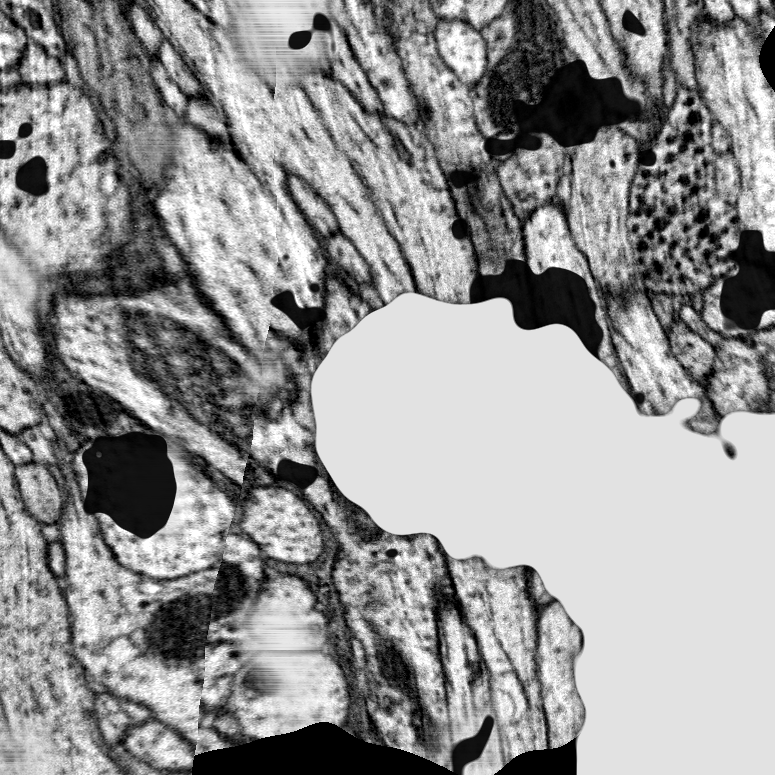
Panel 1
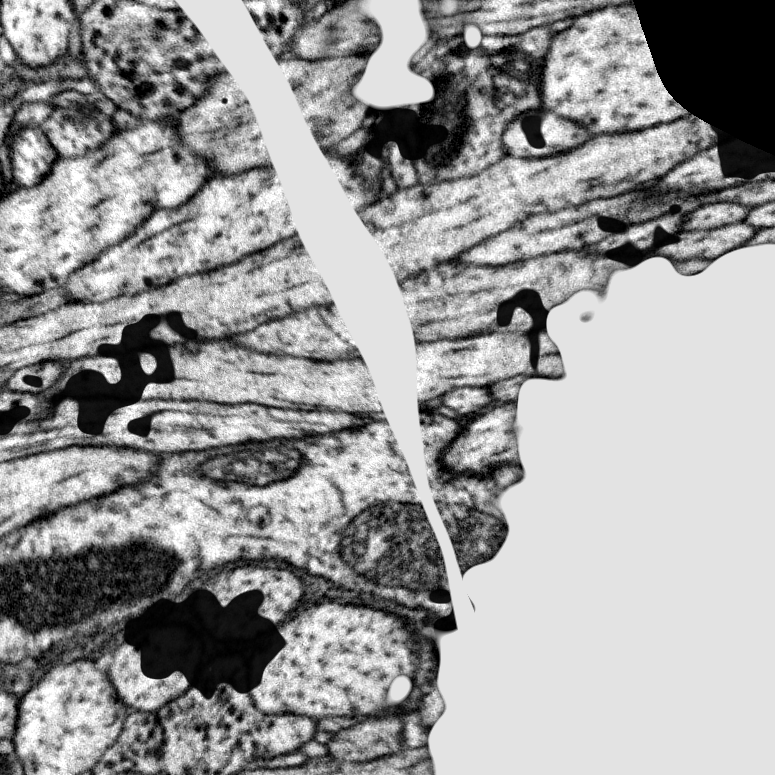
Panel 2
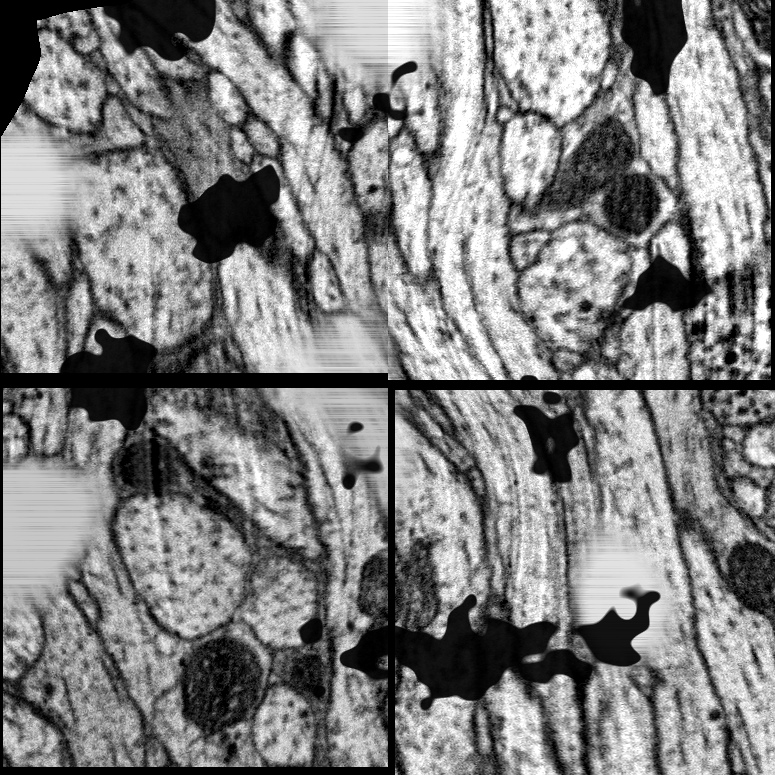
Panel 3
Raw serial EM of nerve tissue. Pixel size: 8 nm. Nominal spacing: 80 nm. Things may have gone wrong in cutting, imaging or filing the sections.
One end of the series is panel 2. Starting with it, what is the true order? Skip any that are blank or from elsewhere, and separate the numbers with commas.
2, 1, 3

